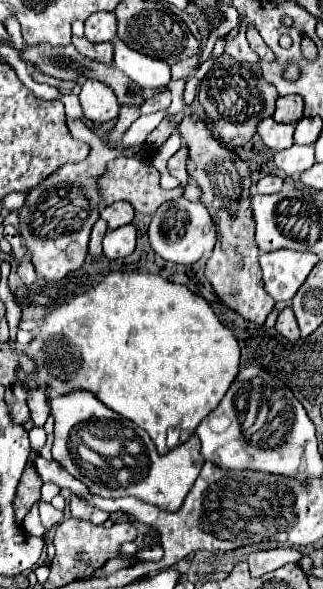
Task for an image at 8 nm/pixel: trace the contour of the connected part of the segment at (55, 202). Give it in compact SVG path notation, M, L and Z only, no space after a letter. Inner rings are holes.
M67 118L66 123L73 138L91 146L89 157L81 163L69 163L59 167L57 173L49 175L27 195L25 205L19 209L19 233L25 239L27 249L31 251L31 261L37 269L37 275L45 281L61 281L83 265L87 257L89 233L93 223L99 219L101 203L97 187L93 187L93 175L97 175L97 171L101 171L105 163L117 157L117 153L109 149L101 141L101 137L88 129L82 121Z

